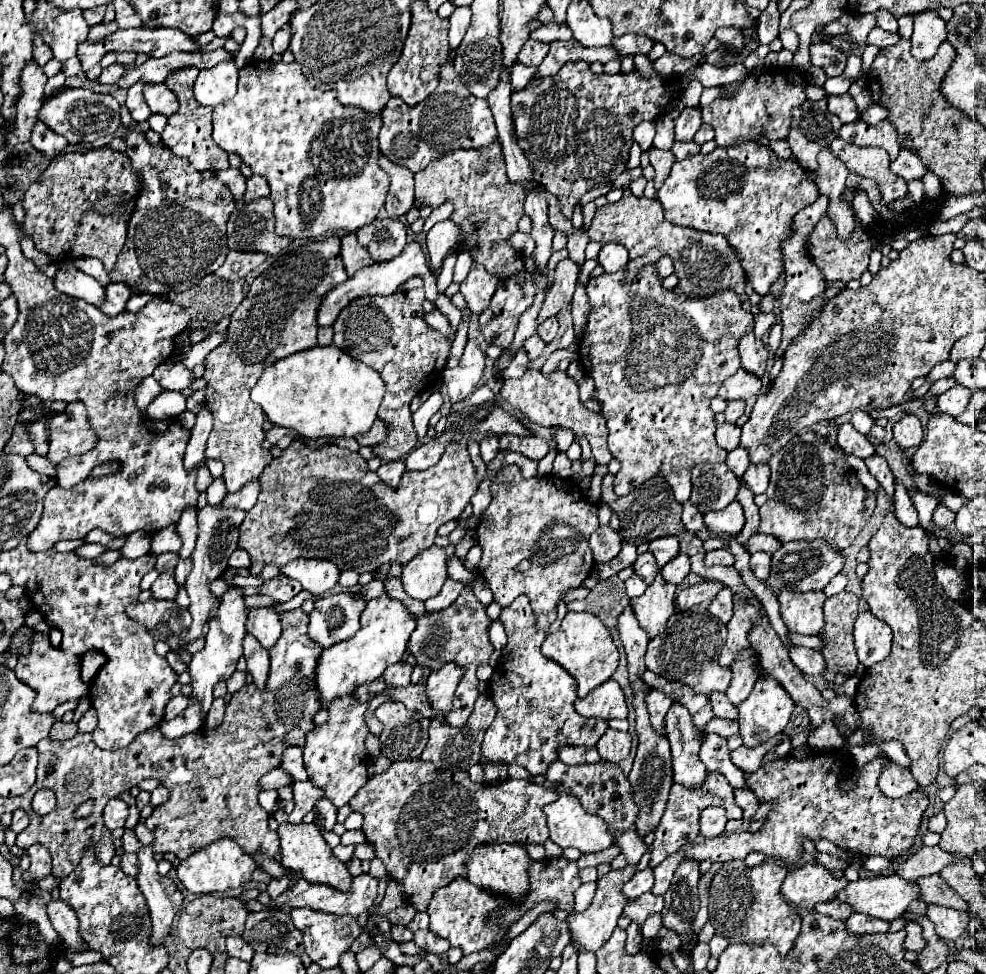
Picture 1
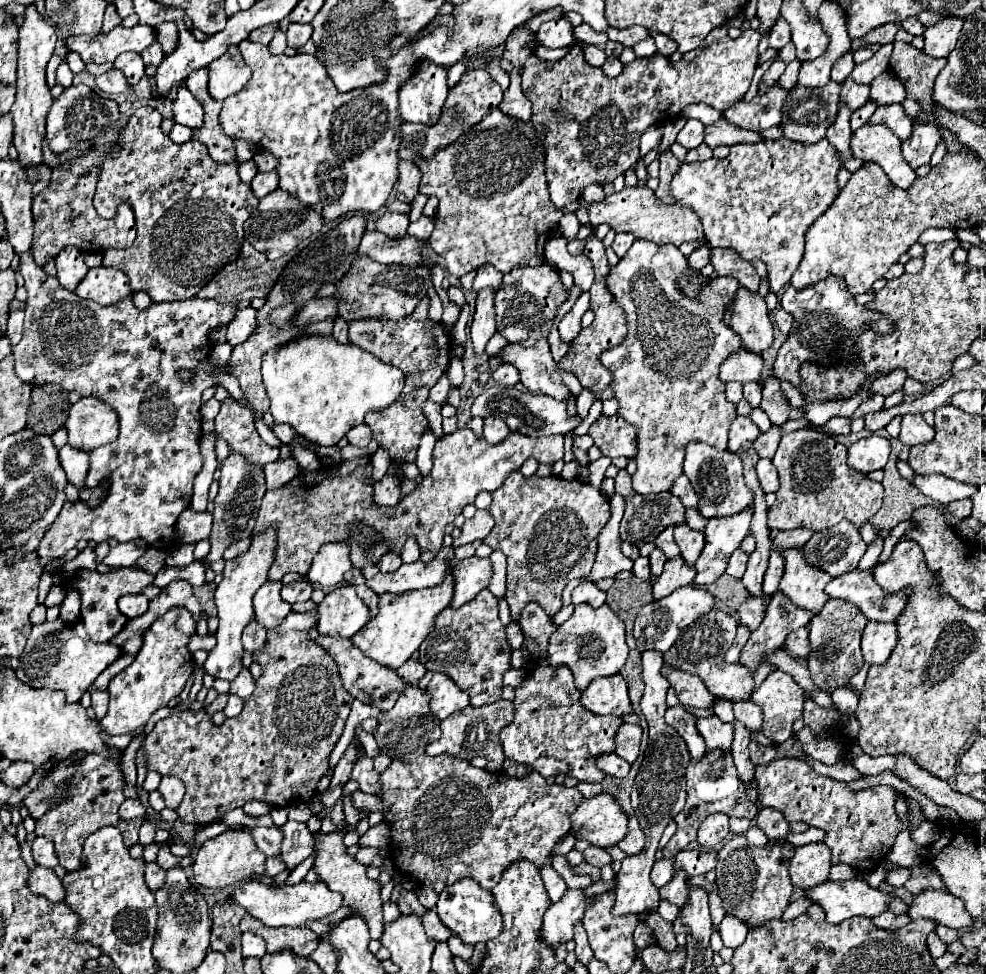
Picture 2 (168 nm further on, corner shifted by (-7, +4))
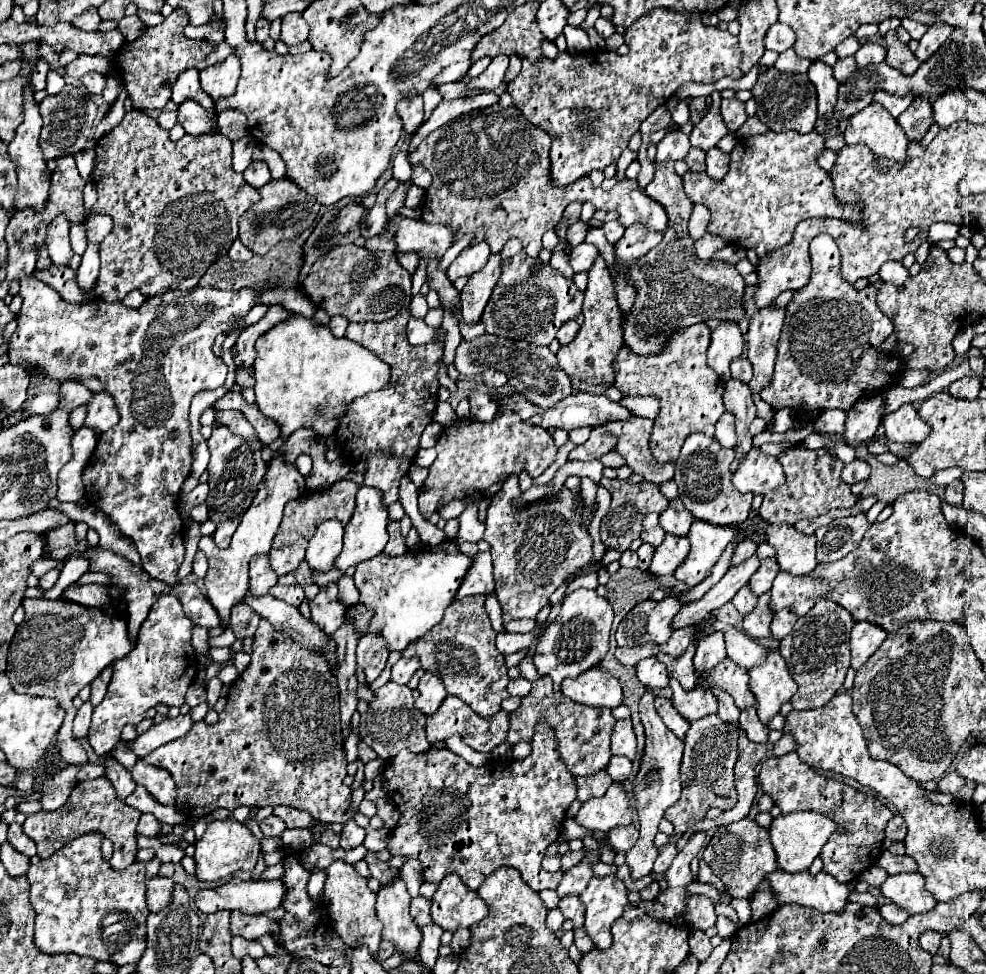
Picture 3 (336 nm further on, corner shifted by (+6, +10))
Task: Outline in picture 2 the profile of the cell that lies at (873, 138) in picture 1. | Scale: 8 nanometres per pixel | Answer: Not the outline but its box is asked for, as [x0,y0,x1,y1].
[870,103,912,141]

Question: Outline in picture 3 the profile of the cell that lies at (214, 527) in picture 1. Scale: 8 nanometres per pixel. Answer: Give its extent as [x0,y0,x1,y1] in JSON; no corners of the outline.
[207,425,267,525]

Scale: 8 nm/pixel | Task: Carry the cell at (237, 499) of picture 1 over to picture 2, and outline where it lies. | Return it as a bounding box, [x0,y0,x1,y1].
[264,457,300,489]

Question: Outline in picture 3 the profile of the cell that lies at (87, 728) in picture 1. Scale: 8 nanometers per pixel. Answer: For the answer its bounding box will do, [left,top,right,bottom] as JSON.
[89,667,111,705]

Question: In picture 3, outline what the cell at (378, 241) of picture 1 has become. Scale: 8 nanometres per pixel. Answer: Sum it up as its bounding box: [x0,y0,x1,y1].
[387,183,411,217]

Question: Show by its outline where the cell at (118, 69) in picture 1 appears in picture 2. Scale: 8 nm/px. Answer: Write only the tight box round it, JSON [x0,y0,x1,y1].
[96,69,128,93]

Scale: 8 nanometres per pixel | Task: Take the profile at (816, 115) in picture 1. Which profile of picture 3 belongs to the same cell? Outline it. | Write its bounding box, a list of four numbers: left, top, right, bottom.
[753,67,817,133]

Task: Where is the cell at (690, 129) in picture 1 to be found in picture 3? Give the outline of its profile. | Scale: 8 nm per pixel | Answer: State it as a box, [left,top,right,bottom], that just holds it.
[655,129,691,161]

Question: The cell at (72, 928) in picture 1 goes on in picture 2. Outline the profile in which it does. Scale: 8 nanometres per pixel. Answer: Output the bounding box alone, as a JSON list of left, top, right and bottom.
[26,865,66,903]

